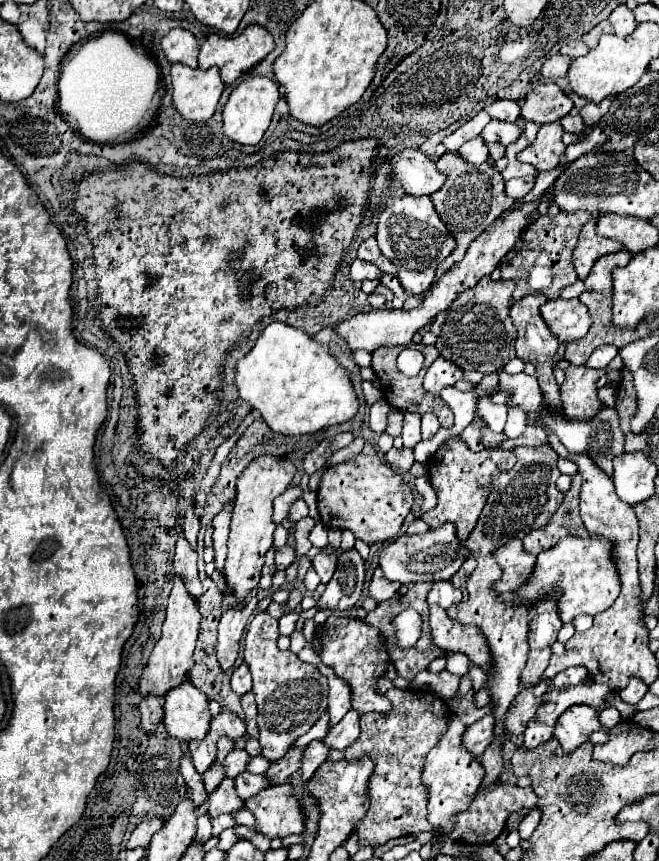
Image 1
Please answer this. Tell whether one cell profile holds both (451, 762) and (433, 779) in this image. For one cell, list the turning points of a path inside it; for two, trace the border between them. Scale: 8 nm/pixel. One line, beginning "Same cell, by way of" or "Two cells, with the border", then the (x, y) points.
Same cell, by way of (441, 770)

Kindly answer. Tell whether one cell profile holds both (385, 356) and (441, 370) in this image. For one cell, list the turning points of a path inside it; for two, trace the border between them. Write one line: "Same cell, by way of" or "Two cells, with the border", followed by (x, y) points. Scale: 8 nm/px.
Two cells, with the border (439, 395), (426, 391), (423, 386), (423, 380), (428, 367), (433, 365), (434, 361), (440, 356)

